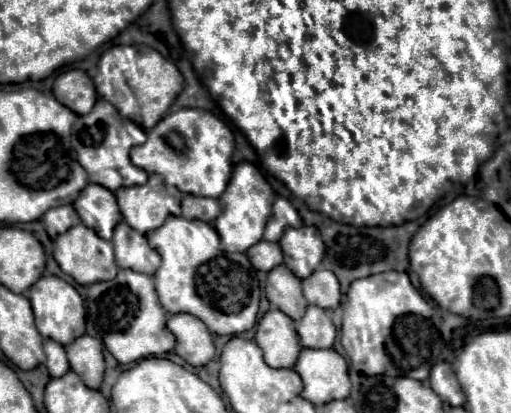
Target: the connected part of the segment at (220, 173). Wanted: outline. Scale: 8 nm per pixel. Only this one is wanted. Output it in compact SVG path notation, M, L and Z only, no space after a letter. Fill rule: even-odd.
M177 109L167 113L147 133L147 141L143 145L131 149L131 161L147 173L161 175L169 185L175 185L183 193L217 199L225 191L233 171L231 153L233 133L221 119L217 119L213 113L205 109ZM171 131L177 131L185 139L183 151L177 151L167 143L167 135Z

